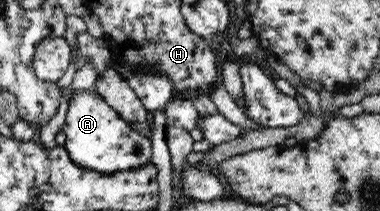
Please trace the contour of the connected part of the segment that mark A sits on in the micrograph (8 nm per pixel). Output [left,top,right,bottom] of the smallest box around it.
[63,90,151,173]

